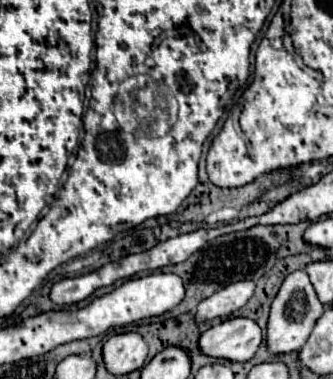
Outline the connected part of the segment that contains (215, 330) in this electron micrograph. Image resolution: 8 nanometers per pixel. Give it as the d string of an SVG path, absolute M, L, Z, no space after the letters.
M229 318L211 326L199 338L203 354L213 358L225 358L231 362L251 360L263 342L259 324L251 318Z

